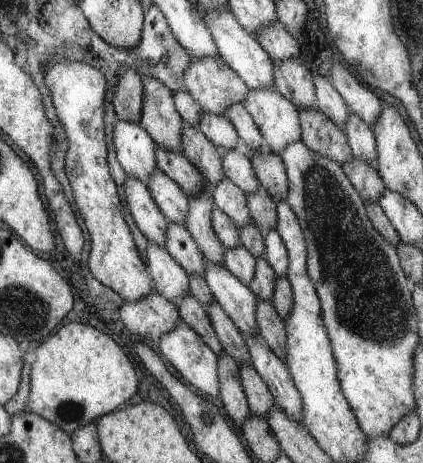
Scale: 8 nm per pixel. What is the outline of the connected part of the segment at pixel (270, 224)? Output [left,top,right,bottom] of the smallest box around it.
[246,185,277,237]

